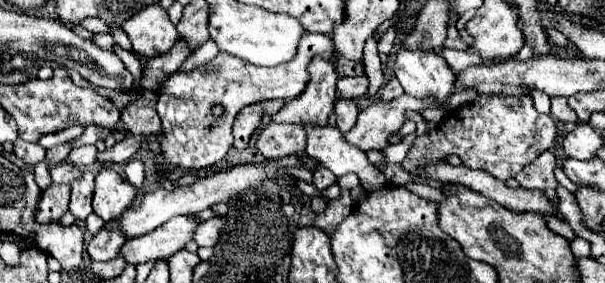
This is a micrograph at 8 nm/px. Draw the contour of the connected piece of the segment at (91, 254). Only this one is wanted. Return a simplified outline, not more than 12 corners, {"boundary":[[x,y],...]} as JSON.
{"boundary":[[109,223],[85,249],[91,261],[115,259],[125,235]]}

